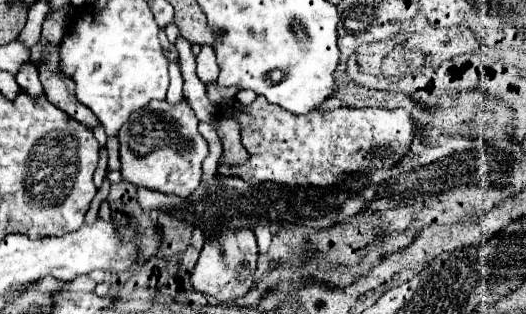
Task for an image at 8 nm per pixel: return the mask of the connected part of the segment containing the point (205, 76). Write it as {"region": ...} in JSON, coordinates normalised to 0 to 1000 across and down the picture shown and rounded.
{"region":[[[386,143],[382,169],[375,175],[375,245],[386,264],[413,258],[413,245],[416,245],[416,213],[413,213],[413,194],[409,194],[409,169],[397,143]]]}

